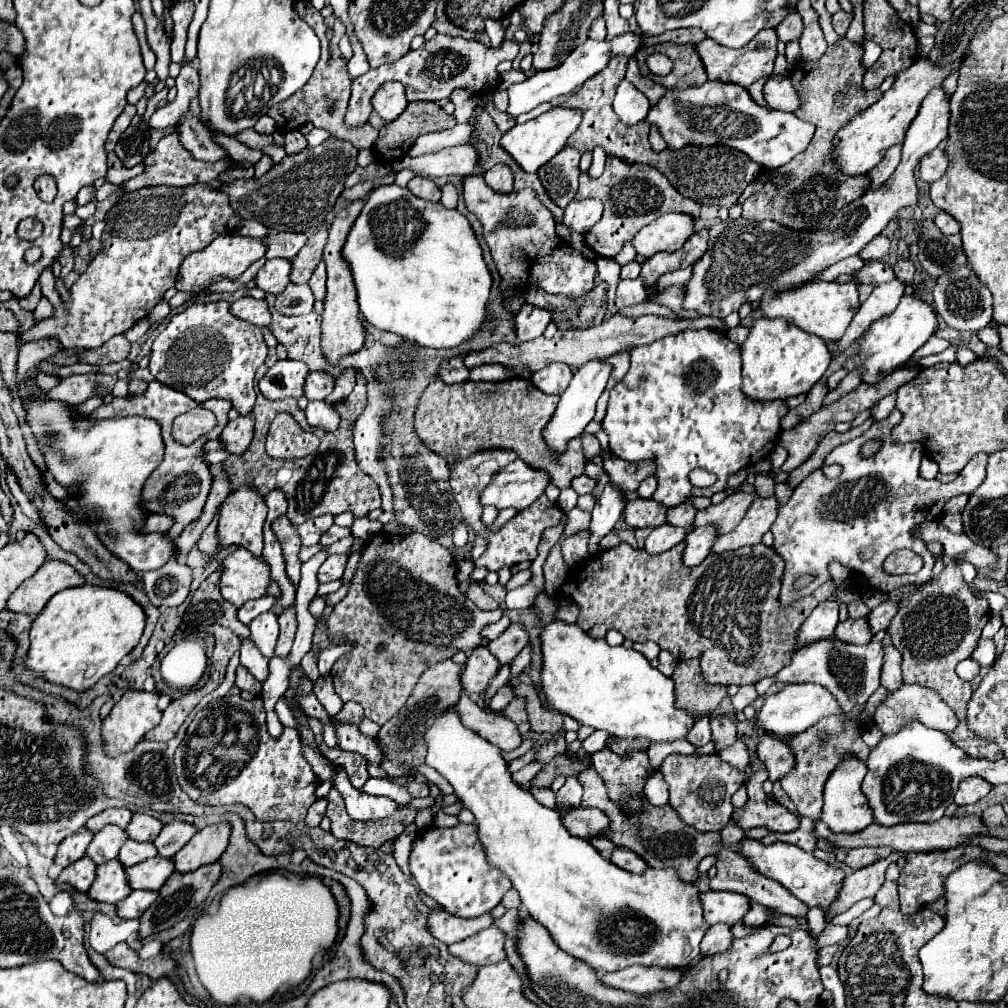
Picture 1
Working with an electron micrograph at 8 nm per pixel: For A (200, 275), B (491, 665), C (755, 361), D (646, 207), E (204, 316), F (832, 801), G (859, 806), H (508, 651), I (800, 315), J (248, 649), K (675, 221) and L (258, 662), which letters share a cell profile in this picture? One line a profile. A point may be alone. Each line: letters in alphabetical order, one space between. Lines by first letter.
A
B
C
D
E
F G
H
I
J L
K

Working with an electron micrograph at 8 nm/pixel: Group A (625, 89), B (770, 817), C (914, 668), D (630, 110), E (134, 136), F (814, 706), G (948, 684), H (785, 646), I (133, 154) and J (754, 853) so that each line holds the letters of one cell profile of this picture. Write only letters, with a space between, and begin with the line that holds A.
A D
B
C G
E I
F
H
J

